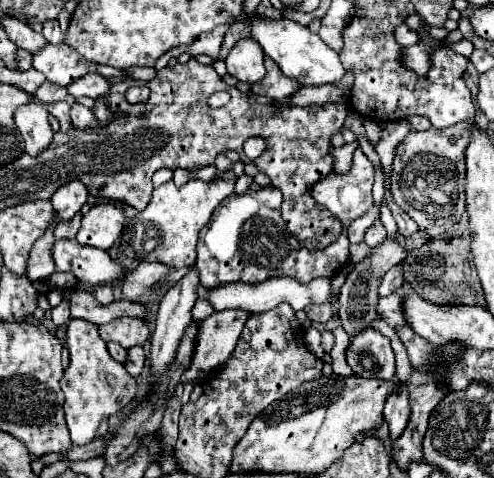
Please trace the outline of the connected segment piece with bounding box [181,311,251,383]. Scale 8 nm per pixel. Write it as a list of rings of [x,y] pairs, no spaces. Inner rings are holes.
[[[215,311],[211,317],[207,317],[199,325],[193,363],[185,371],[181,383],[195,381],[201,371],[209,373],[217,365],[225,363],[237,345],[247,317],[251,317],[247,311]]]

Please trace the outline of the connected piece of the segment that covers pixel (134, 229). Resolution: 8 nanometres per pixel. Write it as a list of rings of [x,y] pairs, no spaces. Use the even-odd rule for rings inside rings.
[[[229,169],[227,173],[217,175],[213,181],[189,179],[185,185],[177,187],[173,181],[155,187],[151,203],[145,211],[137,213],[135,221],[129,223],[121,235],[121,251],[139,261],[159,261],[171,265],[175,269],[189,267],[197,259],[197,237],[201,227],[205,227],[213,215],[213,211],[221,205],[223,199],[233,195],[235,173]]]

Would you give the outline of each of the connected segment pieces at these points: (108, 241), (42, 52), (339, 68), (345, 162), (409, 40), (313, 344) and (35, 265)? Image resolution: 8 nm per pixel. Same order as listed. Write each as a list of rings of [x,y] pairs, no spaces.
[[[107,201],[97,203],[81,217],[81,229],[77,233],[77,241],[81,245],[109,249],[121,235],[123,225],[125,215],[121,209],[117,209],[113,203]]]
[[[47,43],[43,49],[39,49],[39,53],[33,53],[33,67],[41,71],[51,83],[63,87],[97,69],[95,63],[89,63],[83,55],[65,43]]]
[[[277,21],[277,43],[267,43],[263,51],[281,67],[281,71],[287,77],[297,79],[305,87],[341,81],[341,77],[345,75],[345,69],[339,61],[339,55],[331,47],[327,47],[319,35],[311,33],[309,27],[301,23],[293,23],[293,27],[279,27],[279,23],[281,21]]]
[[[355,139],[353,143],[347,143],[339,149],[331,149],[333,161],[335,161],[335,171],[337,173],[347,173],[347,169],[351,169],[351,159],[353,159],[353,151],[359,147],[359,139]]]
[[[399,25],[399,27],[395,29],[395,37],[397,37],[397,43],[399,43],[399,45],[403,45],[403,47],[415,45],[415,43],[419,41],[419,35],[417,35],[417,31],[409,29],[407,25]]]
[[[310,327],[306,330],[305,343],[307,347],[309,347],[308,349],[316,355],[317,358],[322,358],[324,350],[321,348],[321,333],[317,329]]]
[[[51,229],[39,241],[35,241],[35,247],[31,247],[29,261],[27,261],[27,279],[37,281],[43,277],[49,277],[55,273],[55,265],[51,259],[51,243],[55,241]]]

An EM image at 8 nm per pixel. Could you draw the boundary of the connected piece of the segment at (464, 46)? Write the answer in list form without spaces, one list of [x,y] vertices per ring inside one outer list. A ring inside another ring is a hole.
[[[445,39],[445,41],[443,41],[443,47],[451,47],[455,53],[461,53],[461,55],[465,55],[465,57],[469,57],[471,51],[473,51],[471,43],[465,41],[465,39],[461,39],[461,41],[457,41],[457,43],[449,43],[449,41]]]

